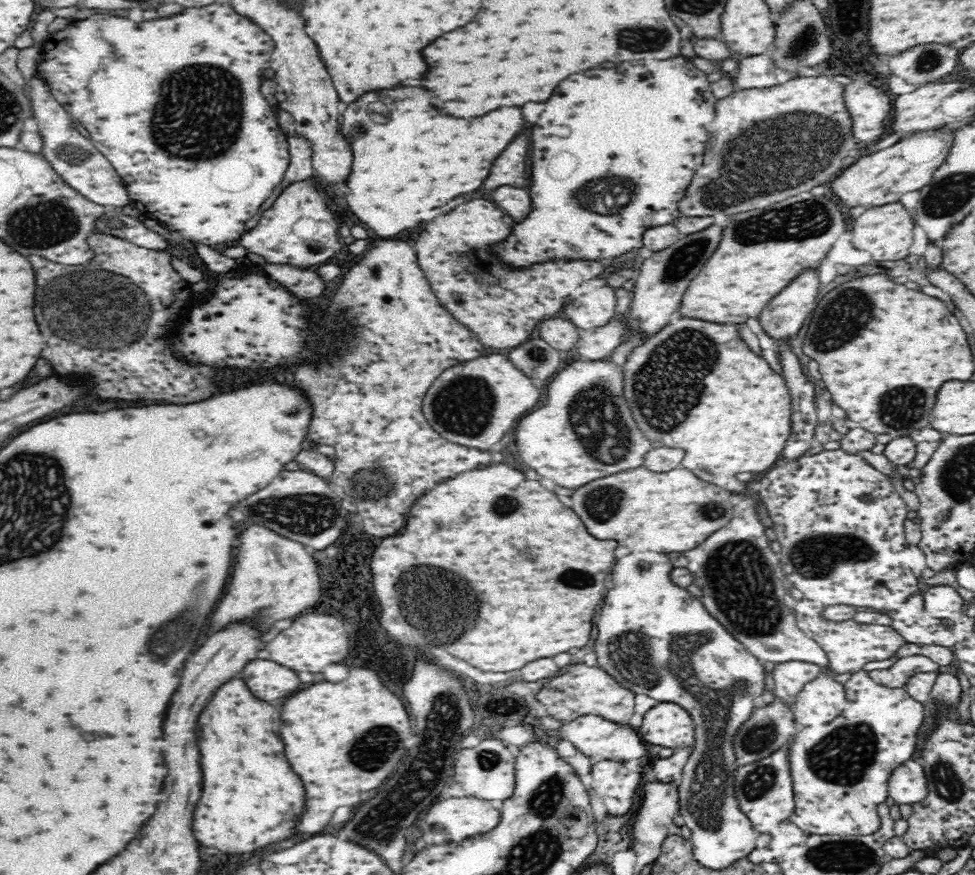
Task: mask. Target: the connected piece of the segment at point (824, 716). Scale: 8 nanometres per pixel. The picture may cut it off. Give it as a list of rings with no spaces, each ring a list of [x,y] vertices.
[[[821,673],[798,692],[791,708],[799,727],[820,727],[840,716],[847,706],[844,686]]]

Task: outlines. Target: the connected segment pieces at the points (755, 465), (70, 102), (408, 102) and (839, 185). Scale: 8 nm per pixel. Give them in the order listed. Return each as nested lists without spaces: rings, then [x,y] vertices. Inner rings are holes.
[[[676,316],[670,324],[646,339],[642,346],[634,348],[634,352],[628,356],[624,374],[626,374],[624,394],[628,396],[632,414],[638,422],[640,430],[646,434],[648,440],[654,442],[656,448],[658,446],[686,448],[686,460],[684,460],[682,466],[691,470],[694,476],[697,476],[700,480],[705,480],[729,492],[735,492],[735,494],[744,493],[746,487],[735,479],[739,472],[762,472],[762,470],[768,470],[768,468],[770,469],[779,463],[778,456],[780,456],[780,452],[783,452],[791,433],[791,394],[783,376],[776,369],[770,367],[770,364],[762,355],[752,352],[746,340],[740,335],[739,328],[736,325],[710,324],[710,322],[702,322],[702,320],[696,320],[696,318]]]
[[[228,2],[183,7],[180,12],[174,13],[174,16],[160,16],[154,20],[144,20],[142,22],[144,28],[134,28],[134,20],[116,18],[108,14],[92,14],[84,20],[70,24],[72,26],[67,26],[59,32],[49,32],[46,35],[38,59],[37,78],[43,80],[43,83],[50,89],[50,94],[66,111],[72,114],[72,118],[76,118],[90,132],[96,148],[112,162],[112,166],[122,176],[132,203],[140,204],[138,208],[144,214],[160,220],[162,224],[168,224],[170,228],[178,230],[184,238],[190,238],[202,244],[210,244],[210,246],[238,240],[242,232],[246,231],[244,227],[246,220],[252,218],[258,212],[260,204],[270,197],[276,188],[280,187],[280,184],[284,182],[286,170],[290,166],[289,142],[278,123],[277,106],[270,105],[260,91],[262,81],[265,80],[263,72],[272,66],[273,59],[279,53],[274,39],[266,34],[258,24],[238,14]],[[110,52],[122,54],[122,60]]]
[[[412,86],[364,92],[364,96],[358,96],[354,102],[344,106],[342,118],[339,133],[352,150],[352,170],[344,180],[348,190],[344,194],[344,202],[348,202],[346,208],[382,238],[392,238],[408,228],[422,224],[428,210],[440,208],[456,196],[480,188],[488,176],[490,164],[522,128],[518,108],[502,108],[490,112],[484,118],[470,120],[470,124],[462,118],[442,116],[430,106],[426,90]]]
[[[945,128],[904,137],[888,148],[860,156],[828,184],[829,195],[844,209],[870,209],[900,202],[907,193],[919,192],[932,180],[934,171],[946,160],[952,143],[953,133]]]

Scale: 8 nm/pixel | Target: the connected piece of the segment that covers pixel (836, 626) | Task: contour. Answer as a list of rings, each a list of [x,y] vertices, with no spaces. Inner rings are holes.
[[[806,597],[794,604],[795,619],[797,625],[805,632],[806,637],[822,647],[827,656],[827,666],[836,674],[854,674],[860,672],[867,662],[886,660],[895,656],[895,652],[906,643],[897,630],[891,626],[879,624],[862,624],[856,619],[836,622],[828,620],[822,612],[825,607],[821,604],[808,600]]]

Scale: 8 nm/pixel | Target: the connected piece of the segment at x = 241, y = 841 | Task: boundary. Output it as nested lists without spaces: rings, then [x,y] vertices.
[[[230,680],[228,684],[218,688],[214,700],[200,714],[198,724],[202,728],[198,730],[198,744],[204,758],[204,790],[194,812],[194,836],[206,848],[216,848],[228,854],[244,854],[274,842],[282,842],[296,834],[298,824],[284,822],[300,822],[304,814],[306,788],[284,754],[282,738],[272,732],[276,730],[278,718],[280,712],[268,702],[254,698],[242,680]]]

